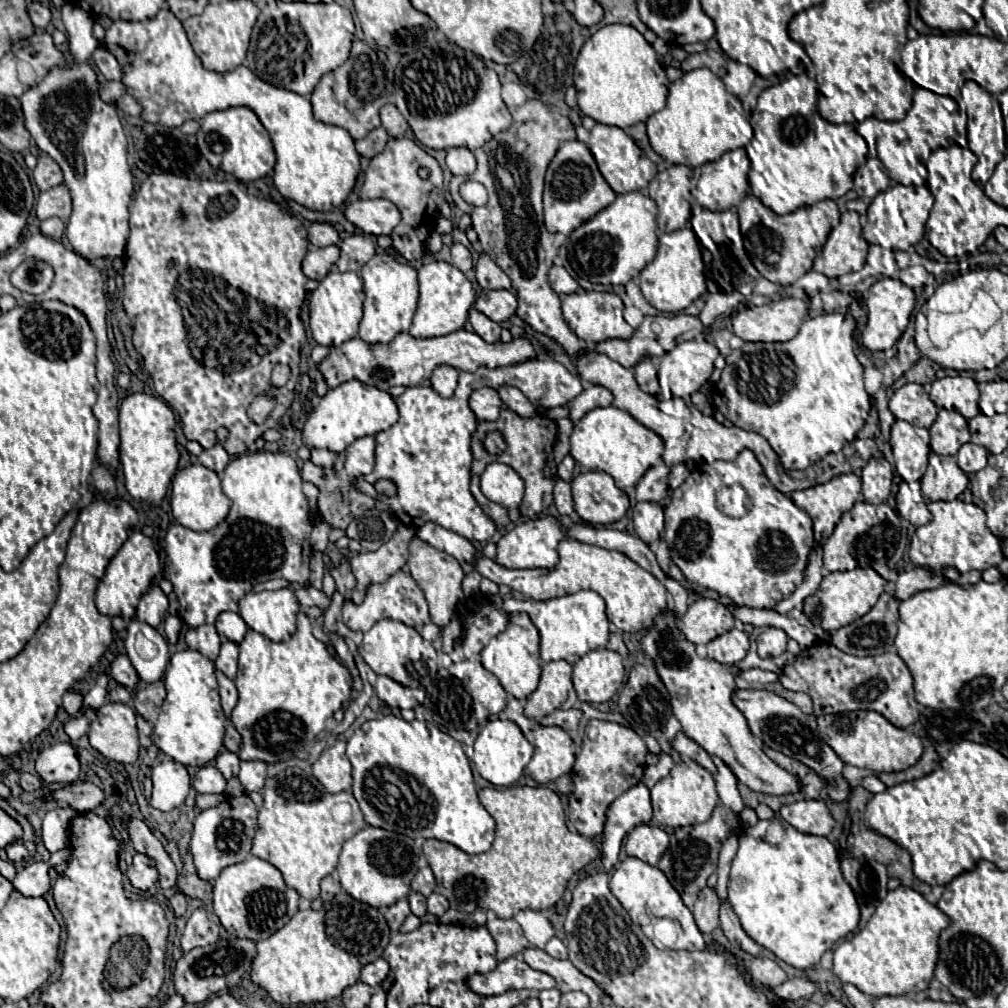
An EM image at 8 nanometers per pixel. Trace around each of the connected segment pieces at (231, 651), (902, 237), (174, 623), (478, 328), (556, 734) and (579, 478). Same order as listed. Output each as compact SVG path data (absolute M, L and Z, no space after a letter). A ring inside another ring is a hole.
M229 640L223 642L221 644L221 652L219 652L217 660L215 660L215 668L219 672L223 672L227 678L235 680L235 676L237 676L237 656L239 656L237 644L233 644Z
M895 184L885 192L879 193L867 210L868 224L876 242L889 250L907 250L909 246L917 244L925 234L925 222L929 218L931 206L933 206L933 196L927 186ZM885 226L887 226L887 232L885 232Z
M168 615L164 620L164 630L167 640L171 644L176 644L179 641L182 633L183 622L176 615Z
M475 308L469 310L469 322L473 326L473 330L489 344L493 342L501 342L501 326L493 320L489 320L487 316L483 316L481 312L477 312Z
M535 724L526 738L535 746L535 754L527 766L535 782L549 784L571 772L575 762L575 744L565 730Z
M581 472L571 480L575 512L593 526L621 520L629 510L629 498L615 486L607 472Z

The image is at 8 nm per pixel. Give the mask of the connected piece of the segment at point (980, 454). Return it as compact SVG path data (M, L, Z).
M967 442L957 452L957 464L963 472L973 474L973 472L979 472L987 466L987 456L989 456L987 448L977 446L973 442Z

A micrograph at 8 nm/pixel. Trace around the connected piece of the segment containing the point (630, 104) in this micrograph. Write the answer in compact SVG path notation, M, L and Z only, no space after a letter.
M607 24L601 26L581 48L575 60L573 84L577 90L577 104L585 116L591 116L599 124L629 128L637 122L647 122L647 118L665 108L667 92L669 92L669 78L661 66L661 58L655 48L643 38L639 30L629 24Z

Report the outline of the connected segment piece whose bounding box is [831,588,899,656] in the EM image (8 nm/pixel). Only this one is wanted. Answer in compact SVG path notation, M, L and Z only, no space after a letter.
M889 588L887 592L881 594L879 602L865 616L861 616L855 622L851 622L851 624L835 630L831 634L831 642L839 650L843 650L847 654L857 654L857 656L877 656L877 654L893 650L893 640L897 636L897 622L899 622L897 608L899 608L899 600L895 598L893 590Z

